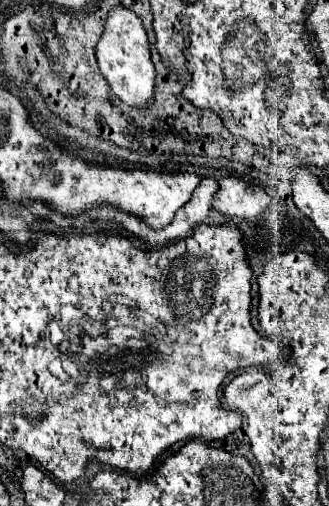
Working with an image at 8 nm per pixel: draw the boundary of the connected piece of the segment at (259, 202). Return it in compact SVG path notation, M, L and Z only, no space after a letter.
M222 178L220 190L214 198L214 210L228 220L256 220L268 210L270 202L272 198L262 188L238 178Z

